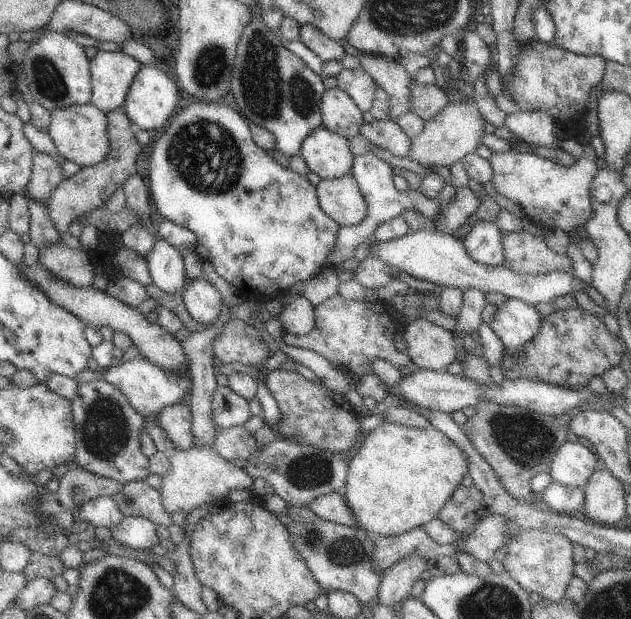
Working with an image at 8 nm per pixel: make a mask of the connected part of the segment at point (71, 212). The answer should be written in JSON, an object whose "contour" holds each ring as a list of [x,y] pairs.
{"contour":[[[124,105],[115,111],[106,113],[108,124],[107,133],[109,138],[108,154],[98,163],[92,166],[82,167],[79,172],[64,180],[57,186],[48,201],[48,212],[60,233],[68,233],[72,221],[83,219],[86,213],[106,207],[105,203],[119,187],[136,172],[137,157],[143,148],[135,138],[136,128],[126,114]]]}

